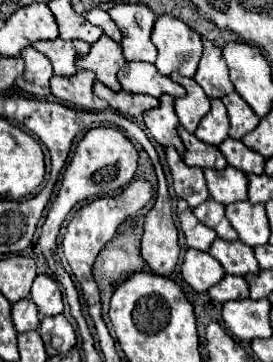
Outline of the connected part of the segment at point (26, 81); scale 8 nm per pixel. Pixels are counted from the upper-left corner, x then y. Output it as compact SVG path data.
M26 47L22 49L22 59L26 61L26 71L22 77L16 79L16 85L26 91L26 93L32 93L36 97L46 97L50 95L50 77L52 77L52 65L50 61L38 53L36 49L32 47Z

